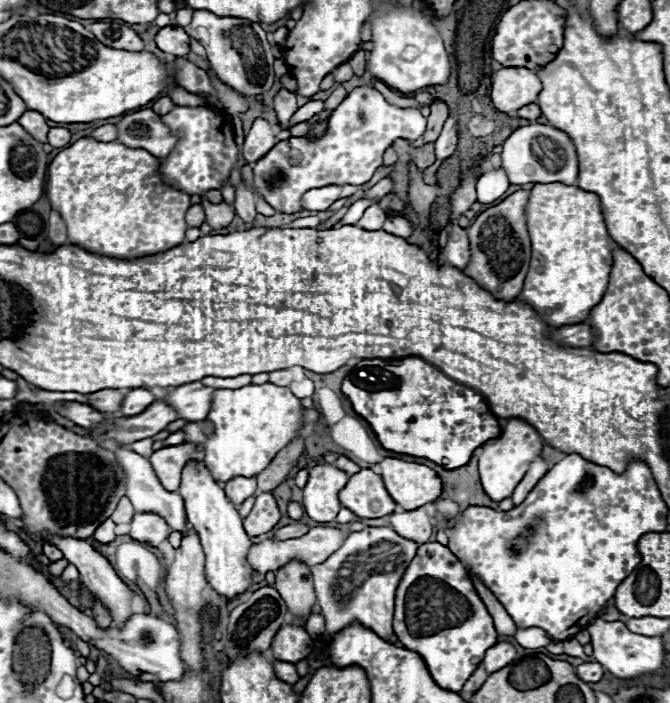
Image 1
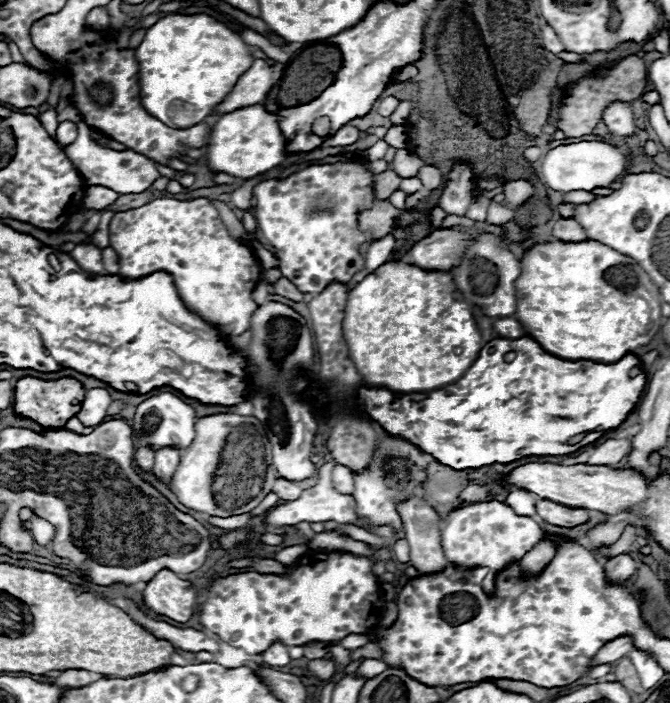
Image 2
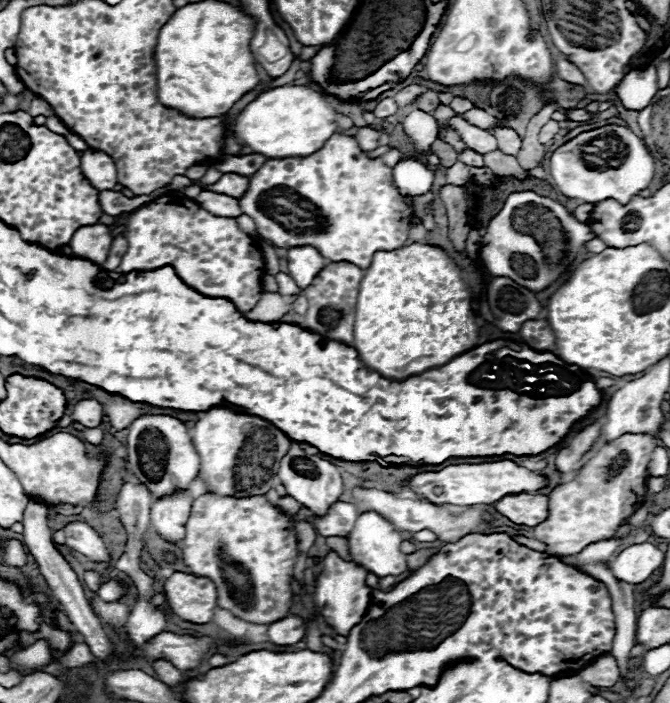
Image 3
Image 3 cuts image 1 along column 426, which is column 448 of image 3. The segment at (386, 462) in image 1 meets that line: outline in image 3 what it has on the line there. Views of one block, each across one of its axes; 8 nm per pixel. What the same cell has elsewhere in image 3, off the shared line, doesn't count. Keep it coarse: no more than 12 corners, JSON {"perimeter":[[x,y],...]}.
{"perimeter":[[512,460],[418,474],[432,504],[494,504],[548,478]]}

